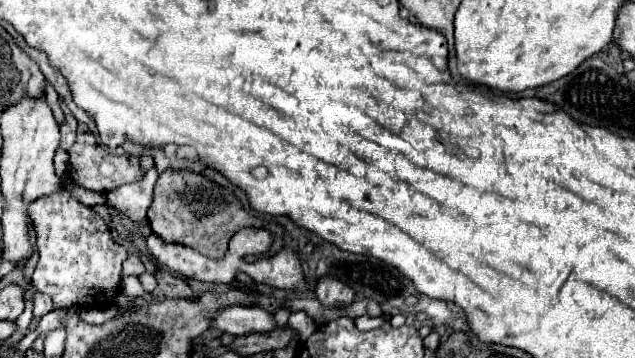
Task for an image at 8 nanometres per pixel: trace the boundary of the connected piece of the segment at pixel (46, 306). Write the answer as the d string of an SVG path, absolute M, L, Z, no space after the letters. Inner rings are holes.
M32 294L32 302L34 302L34 316L38 316L38 318L54 310L52 298L48 298L48 296L42 296L42 294Z

